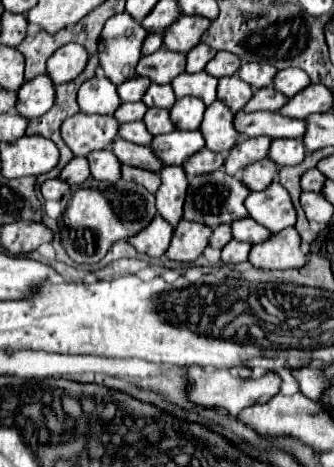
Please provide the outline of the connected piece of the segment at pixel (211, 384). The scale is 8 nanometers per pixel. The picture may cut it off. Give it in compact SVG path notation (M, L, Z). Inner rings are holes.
M191 366L187 370L187 376L193 384L189 390L191 402L201 406L223 406L233 416L237 416L247 406L269 402L279 392L279 386L281 386L281 376L277 372L265 372L259 378L239 378L239 376L231 376L229 370L215 370L211 374L205 374L201 368Z

